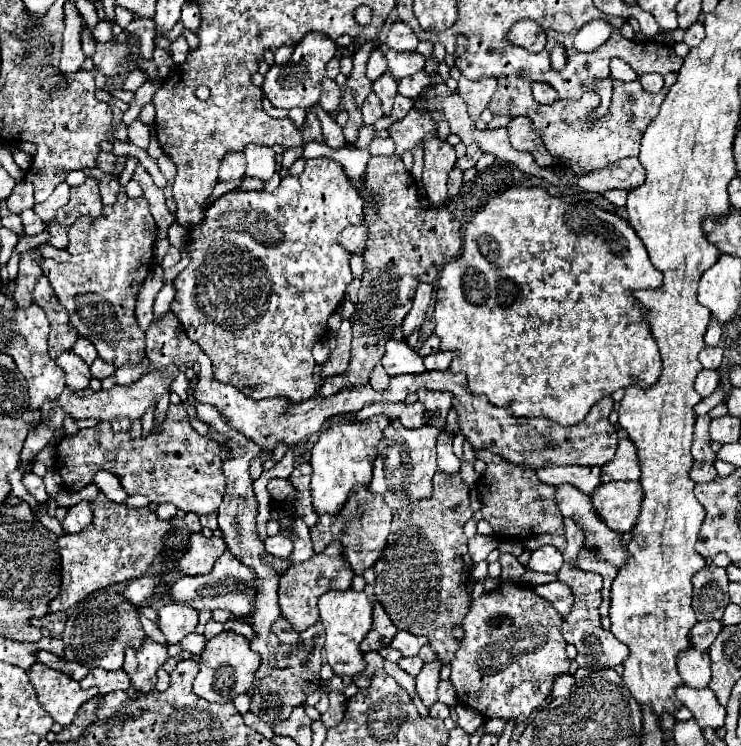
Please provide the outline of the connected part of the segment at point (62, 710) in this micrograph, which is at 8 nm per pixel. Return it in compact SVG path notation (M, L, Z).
M34 663L26 673L38 693L38 701L62 727L72 723L80 705L98 695L98 689L84 691L80 689L78 681L42 663Z

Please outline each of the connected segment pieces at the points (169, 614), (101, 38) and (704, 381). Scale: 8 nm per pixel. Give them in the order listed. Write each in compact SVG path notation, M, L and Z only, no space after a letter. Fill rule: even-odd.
M166 603L158 611L158 627L170 645L180 643L186 635L194 633L196 625L198 625L198 611L188 609L186 605Z
M100 21L100 23L92 29L92 37L94 37L94 41L96 41L96 43L106 43L106 41L110 41L110 39L114 37L110 27L112 27L112 25L110 25L108 21Z
M702 369L696 377L696 391L702 395L702 397L708 397L710 393L716 391L716 387L720 385L720 373L718 371L708 371L708 369Z

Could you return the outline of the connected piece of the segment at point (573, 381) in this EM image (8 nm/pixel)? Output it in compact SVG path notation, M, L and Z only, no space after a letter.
M494 163L490 169L484 173L476 175L474 181L466 183L458 197L452 199L452 203L466 203L466 205L476 205L482 203L484 207L472 217L472 221L466 227L464 233L464 247L460 259L448 263L440 275L438 281L438 295L436 295L436 335L440 337L440 349L442 351L452 351L456 353L450 365L452 373L466 373L468 377L468 387L474 395L486 395L492 405L498 407L510 407L516 417L546 417L562 427L572 427L578 425L590 411L590 407L600 401L606 395L612 395L618 389L626 389L630 385L638 387L650 387L658 381L660 371L662 371L662 361L658 353L658 345L654 337L650 335L650 325L642 317L642 307L634 297L634 291L638 289L656 289L662 285L662 273L654 269L654 265L648 259L646 247L642 245L642 239L634 233L628 221L620 219L618 215L606 213L598 209L596 205L588 201L578 201L572 197L552 197L540 187L522 187L524 185L524 173L518 171L518 167L510 163Z

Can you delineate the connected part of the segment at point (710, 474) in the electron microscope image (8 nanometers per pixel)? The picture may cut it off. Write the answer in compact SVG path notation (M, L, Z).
M694 461L694 467L690 471L690 477L696 481L696 483L706 483L706 481L712 481L718 477L714 465L708 465L708 463L698 463Z

